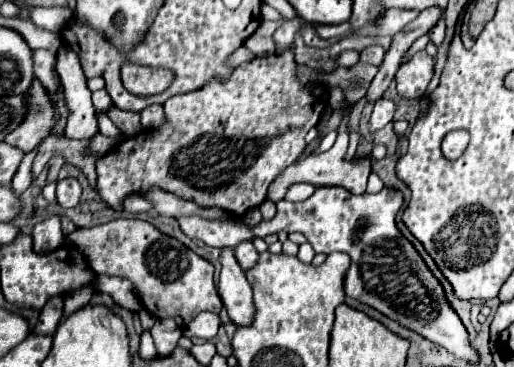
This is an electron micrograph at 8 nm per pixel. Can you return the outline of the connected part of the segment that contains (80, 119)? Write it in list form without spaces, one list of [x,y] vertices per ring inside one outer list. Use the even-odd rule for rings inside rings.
[[[68,47],[58,51],[58,75],[64,89],[64,103],[68,109],[66,137],[70,139],[90,139],[98,133],[98,121],[94,115],[94,105],[90,91],[86,87],[86,77],[80,71],[80,63]]]

